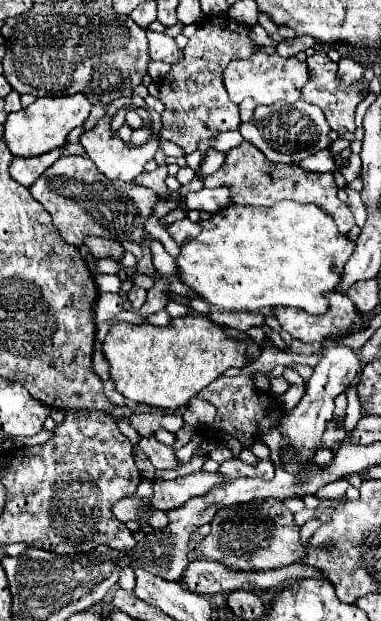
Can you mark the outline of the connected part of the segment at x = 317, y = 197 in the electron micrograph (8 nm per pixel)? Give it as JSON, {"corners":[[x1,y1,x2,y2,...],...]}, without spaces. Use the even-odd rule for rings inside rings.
{"corners":[[239,144,237,148,231,148,227,152,227,158,223,166,205,178,205,186,229,186,235,198,235,204,247,204,247,206,273,206,279,200,295,200,303,204,317,204,319,208,325,208,333,218,339,228,339,232,349,232,355,226,353,214,345,202,337,198,339,186,335,184,335,178,331,172,317,174,317,172,307,172,299,166,289,166,289,164,273,164,271,160,265,160,261,156,261,150,255,148,253,144]]}

